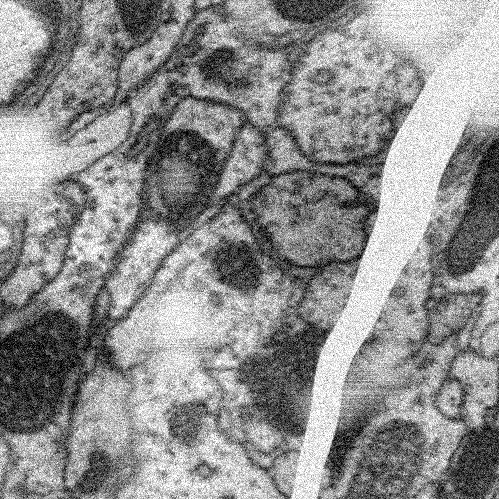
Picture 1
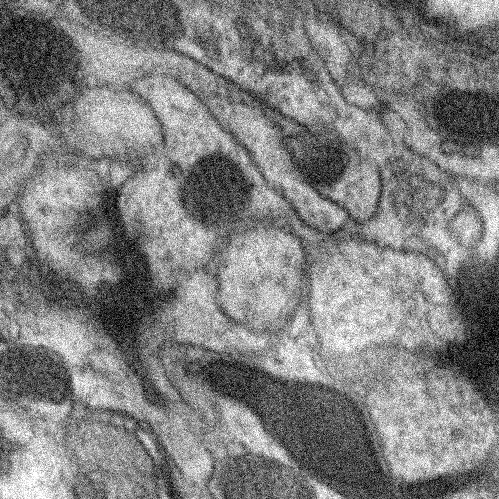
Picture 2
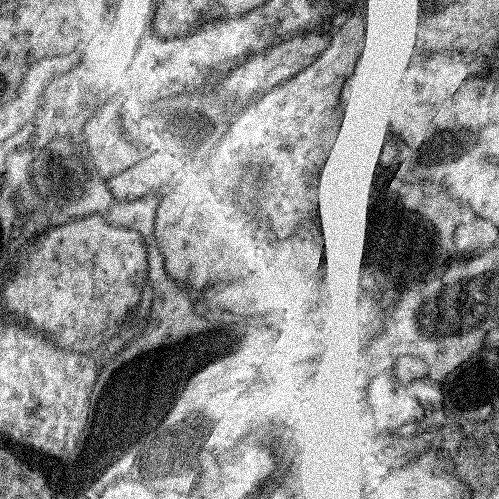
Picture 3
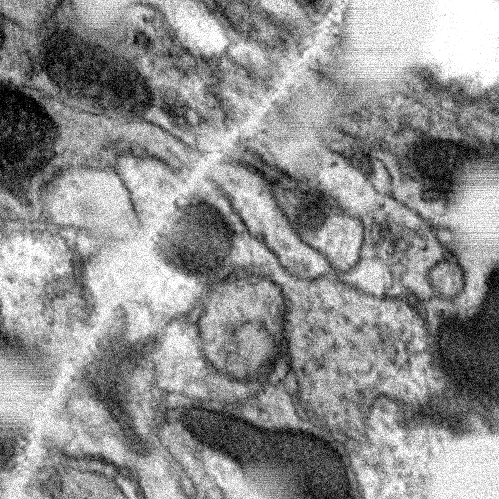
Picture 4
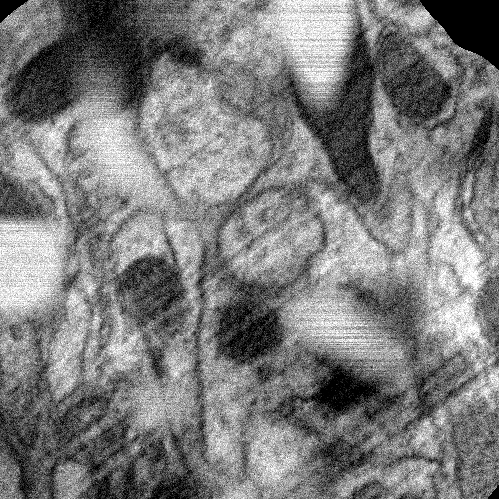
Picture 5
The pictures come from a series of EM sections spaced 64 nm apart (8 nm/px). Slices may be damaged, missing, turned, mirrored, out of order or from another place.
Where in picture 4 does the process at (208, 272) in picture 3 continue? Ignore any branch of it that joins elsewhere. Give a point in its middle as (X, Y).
(252, 299)

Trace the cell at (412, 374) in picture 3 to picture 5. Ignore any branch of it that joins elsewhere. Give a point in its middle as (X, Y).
(450, 288)

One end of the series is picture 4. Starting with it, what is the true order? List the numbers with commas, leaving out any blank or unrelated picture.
4, 2, 5, 1, 3

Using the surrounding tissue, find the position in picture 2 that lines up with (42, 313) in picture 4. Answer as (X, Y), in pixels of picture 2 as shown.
(75, 245)

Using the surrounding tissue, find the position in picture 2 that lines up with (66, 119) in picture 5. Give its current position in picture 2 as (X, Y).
(492, 224)

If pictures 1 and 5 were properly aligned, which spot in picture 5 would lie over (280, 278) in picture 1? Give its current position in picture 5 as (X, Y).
(284, 309)

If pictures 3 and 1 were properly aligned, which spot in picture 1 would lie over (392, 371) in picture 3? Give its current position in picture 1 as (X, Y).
(446, 385)

